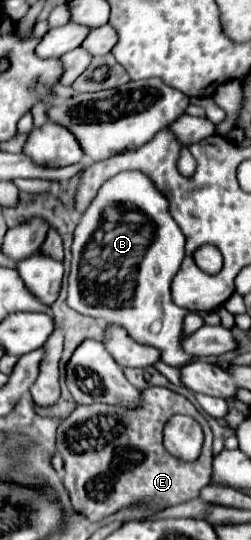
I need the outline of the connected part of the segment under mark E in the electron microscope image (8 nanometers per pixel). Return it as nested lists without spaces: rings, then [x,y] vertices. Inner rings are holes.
[[[158,386],[142,392],[142,406],[138,410],[106,404],[76,406],[76,410],[58,426],[56,448],[64,458],[64,488],[70,494],[72,506],[92,522],[136,502],[176,506],[196,498],[200,490],[210,484],[214,458],[212,432],[204,416],[184,396]],[[174,414],[192,416],[204,430],[204,446],[200,458],[194,462],[170,456],[162,444],[164,424]]]

